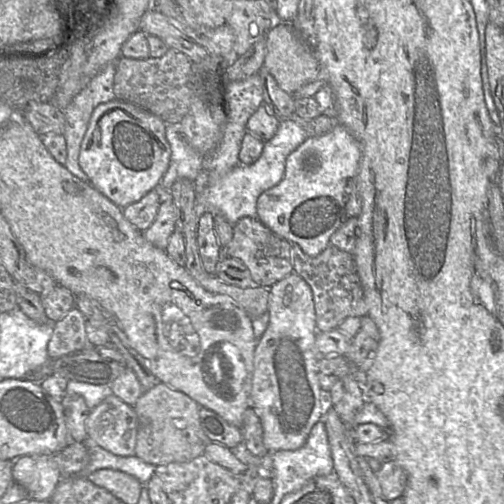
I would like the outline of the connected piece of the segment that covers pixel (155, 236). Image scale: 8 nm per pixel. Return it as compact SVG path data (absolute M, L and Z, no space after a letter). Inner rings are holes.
M164 196L152 225L143 232L145 239L159 249L166 250L169 237L176 229L177 210L170 196Z

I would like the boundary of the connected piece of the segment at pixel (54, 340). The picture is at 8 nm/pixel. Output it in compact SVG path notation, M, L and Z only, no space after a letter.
M74 307L62 320L55 323L47 352L52 360L78 352L87 346L86 320L84 315Z

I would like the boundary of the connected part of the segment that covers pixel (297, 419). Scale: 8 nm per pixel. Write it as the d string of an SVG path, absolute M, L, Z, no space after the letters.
M292 272L268 290L269 322L265 332L257 339L255 347L250 407L260 418L264 445L270 453L273 453L280 450L297 450L302 447L314 424L323 419L332 406L332 401L329 392L321 389L317 375L319 359L315 349L317 327L310 286L301 276Z

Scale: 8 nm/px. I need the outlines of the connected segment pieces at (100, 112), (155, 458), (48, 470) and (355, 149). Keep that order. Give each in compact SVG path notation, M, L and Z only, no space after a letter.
M114 99L98 105L82 140L79 165L99 193L121 209L157 189L170 162L166 123L129 102Z
M162 382L143 392L133 406L138 418L135 455L153 465L189 462L204 454L210 442L199 420L199 405Z
M54 454L27 455L14 461L13 479L26 489L30 499L44 501L50 499L62 475L55 462Z
M341 124L323 135L307 137L287 157L283 179L259 196L256 203L257 219L279 237L297 244L305 254L319 255L330 244L332 234L361 212L362 202L357 189L361 156L357 139Z

